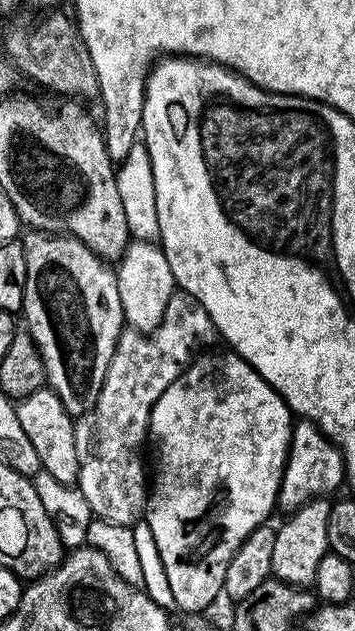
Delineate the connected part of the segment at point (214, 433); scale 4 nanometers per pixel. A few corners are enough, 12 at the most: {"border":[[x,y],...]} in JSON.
{"border":[[203,352],[153,404],[145,521],[206,611],[276,513],[292,412]]}

